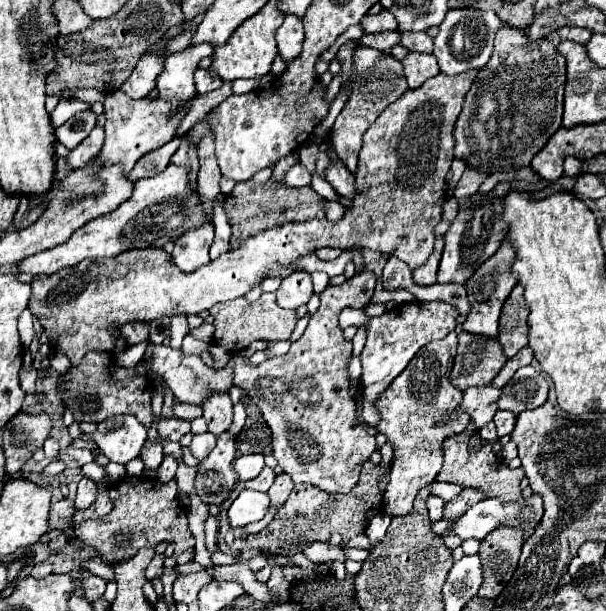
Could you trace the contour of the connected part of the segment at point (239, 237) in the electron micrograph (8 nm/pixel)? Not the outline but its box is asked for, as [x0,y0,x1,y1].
[225,179,327,249]

